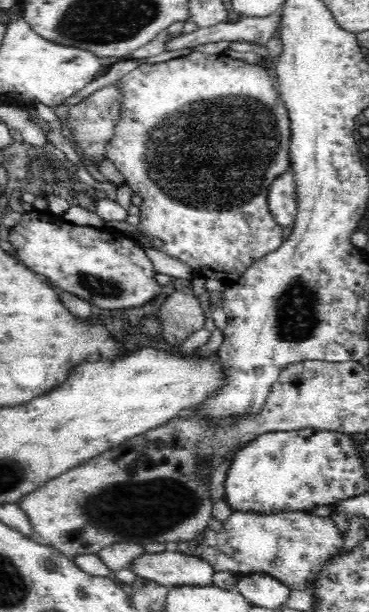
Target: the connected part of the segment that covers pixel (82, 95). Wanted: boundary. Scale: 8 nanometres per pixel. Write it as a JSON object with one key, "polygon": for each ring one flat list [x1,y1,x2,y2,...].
{"polygon":[[130,59,125,61,117,62,112,65,111,68,104,74,92,79,81,91,77,91,73,97,69,97,67,101,63,101,61,104,74,106,77,103,84,100,90,94,99,90,105,86,116,83,121,77,128,74,130,71,137,69,142,64,146,64,147,59]]}

